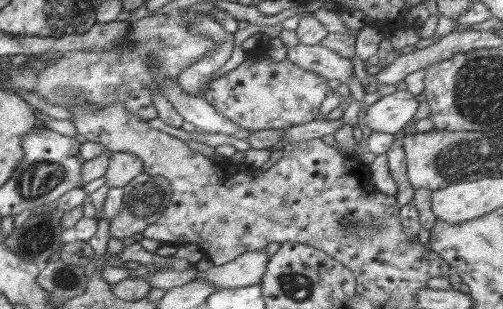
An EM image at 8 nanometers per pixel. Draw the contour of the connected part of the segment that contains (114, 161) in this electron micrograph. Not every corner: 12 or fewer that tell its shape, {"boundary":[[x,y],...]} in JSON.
{"boundary":[[111,152],[106,184],[124,187],[143,171],[134,154]]}

